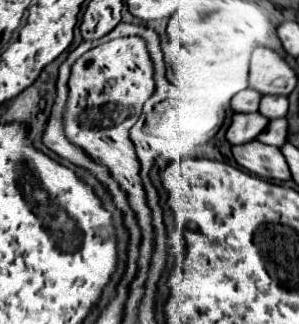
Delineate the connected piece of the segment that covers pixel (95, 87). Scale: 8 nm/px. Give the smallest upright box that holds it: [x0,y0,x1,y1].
[64,35,156,235]

